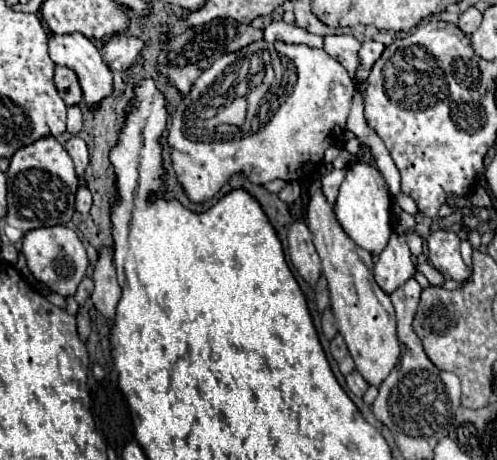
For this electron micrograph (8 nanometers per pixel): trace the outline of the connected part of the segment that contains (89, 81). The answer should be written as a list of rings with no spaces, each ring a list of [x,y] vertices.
[[[74,32],[70,36],[58,36],[58,34],[52,34],[50,36],[50,42],[48,42],[48,52],[50,52],[50,58],[58,64],[58,66],[68,66],[70,70],[76,72],[78,80],[80,80],[80,88],[82,88],[82,94],[84,94],[84,104],[88,110],[96,110],[100,108],[100,102],[108,96],[112,96],[112,90],[114,90],[114,80],[112,80],[112,72],[106,68],[106,64],[102,62],[102,56],[98,52],[98,48],[82,34]]]

